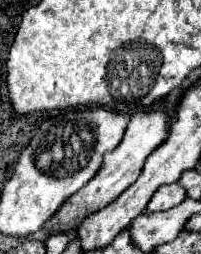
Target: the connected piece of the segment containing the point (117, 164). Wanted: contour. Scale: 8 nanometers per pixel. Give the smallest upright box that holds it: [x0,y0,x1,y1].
[43,110,169,234]

